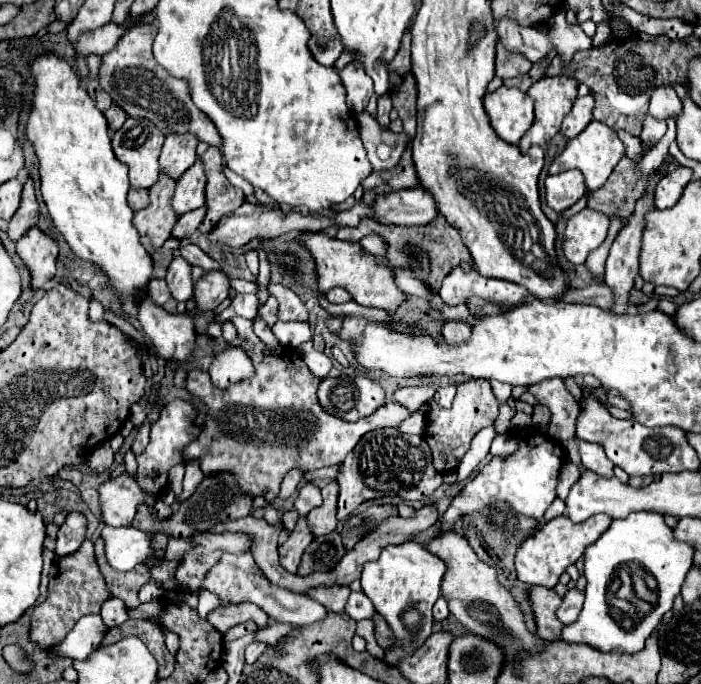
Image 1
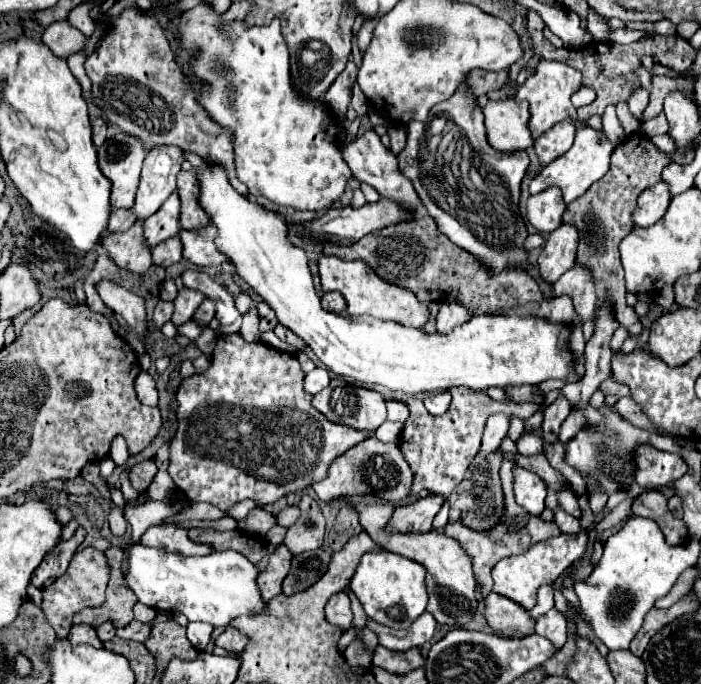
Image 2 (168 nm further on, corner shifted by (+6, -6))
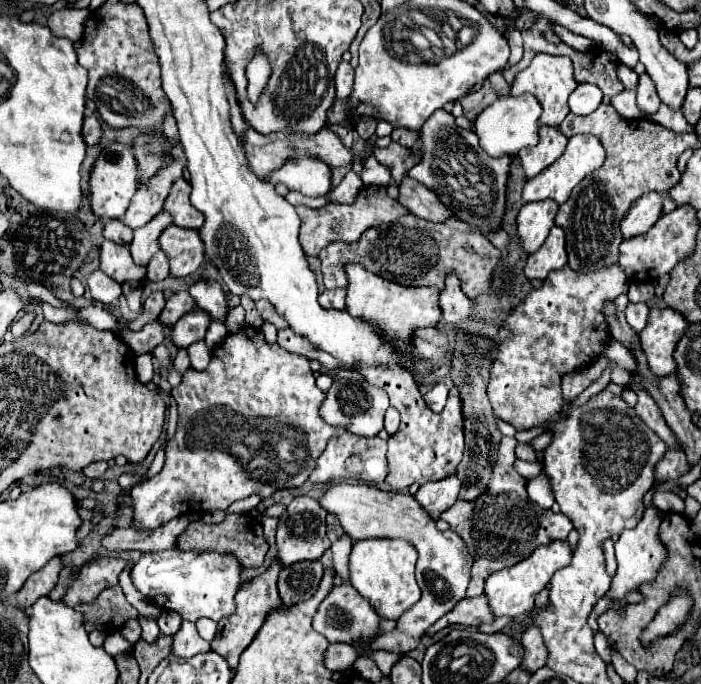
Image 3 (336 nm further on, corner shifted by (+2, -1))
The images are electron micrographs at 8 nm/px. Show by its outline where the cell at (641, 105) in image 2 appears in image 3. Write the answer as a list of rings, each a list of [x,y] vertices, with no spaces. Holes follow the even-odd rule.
[[[618,64],[618,78],[620,78],[620,82],[622,82],[626,88],[632,88],[632,86],[638,84],[638,74],[636,74],[632,68],[624,66],[624,64]]]

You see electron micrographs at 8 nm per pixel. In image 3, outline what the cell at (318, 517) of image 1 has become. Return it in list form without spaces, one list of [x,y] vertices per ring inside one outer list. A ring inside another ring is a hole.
[[[308,496],[294,498],[286,512],[278,518],[278,530],[276,530],[276,548],[278,548],[278,562],[282,566],[292,566],[294,562],[306,562],[306,560],[320,560],[320,556],[330,548],[330,540],[326,538],[326,510]]]

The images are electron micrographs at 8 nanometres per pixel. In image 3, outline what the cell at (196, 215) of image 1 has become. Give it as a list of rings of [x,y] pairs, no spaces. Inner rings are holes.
[[[164,252],[154,254],[154,258],[146,266],[146,278],[150,282],[160,282],[160,280],[168,278],[168,258]]]

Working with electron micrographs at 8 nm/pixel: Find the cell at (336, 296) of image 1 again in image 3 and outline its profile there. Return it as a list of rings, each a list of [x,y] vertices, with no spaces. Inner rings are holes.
[[[334,288],[334,290],[324,290],[318,298],[322,308],[332,308],[332,310],[344,310],[344,296],[346,288]]]

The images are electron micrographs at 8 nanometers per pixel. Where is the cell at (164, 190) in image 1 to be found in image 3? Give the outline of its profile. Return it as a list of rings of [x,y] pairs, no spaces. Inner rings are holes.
[[[104,240],[100,246],[100,270],[106,276],[118,280],[118,284],[128,280],[142,280],[146,274],[142,266],[132,262],[128,244],[114,244],[110,240]]]

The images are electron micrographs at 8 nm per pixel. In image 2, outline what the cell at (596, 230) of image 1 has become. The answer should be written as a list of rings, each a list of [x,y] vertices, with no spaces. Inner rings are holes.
[[[560,225],[546,237],[542,255],[538,257],[542,279],[554,283],[560,279],[574,263],[578,249],[578,229],[570,225]]]

